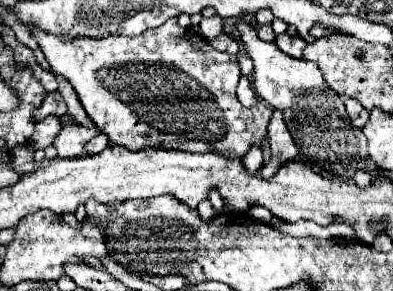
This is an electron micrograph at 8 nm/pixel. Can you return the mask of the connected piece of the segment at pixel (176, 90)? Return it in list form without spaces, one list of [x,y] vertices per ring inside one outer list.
[[[176,18],[134,38],[108,36],[102,40],[62,40],[60,36],[42,32],[40,28],[30,28],[30,32],[40,44],[54,74],[64,76],[74,86],[90,120],[110,138],[110,142],[118,146],[124,146],[132,152],[152,146],[242,158],[250,146],[262,146],[266,140],[266,126],[270,122],[272,110],[260,98],[254,108],[244,108],[236,98],[236,86],[242,76],[238,58],[214,50],[202,36],[182,28]]]

